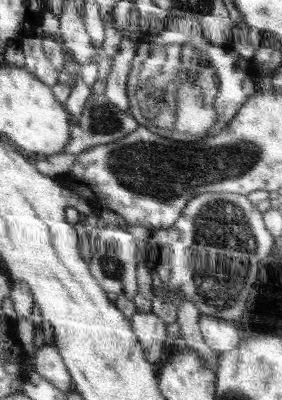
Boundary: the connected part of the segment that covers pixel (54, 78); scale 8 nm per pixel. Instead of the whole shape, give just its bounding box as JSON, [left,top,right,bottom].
[21,35,58,88]

